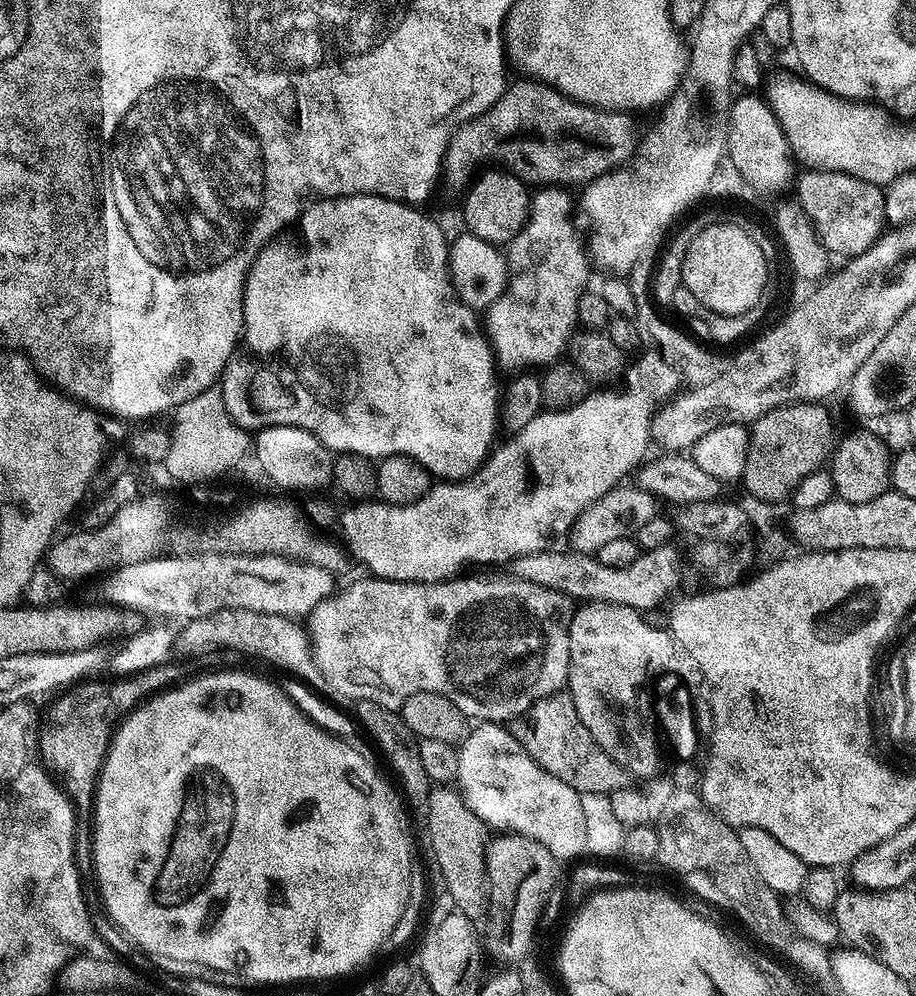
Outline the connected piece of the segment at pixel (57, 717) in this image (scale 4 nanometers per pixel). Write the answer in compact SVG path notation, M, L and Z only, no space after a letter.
M175 662L159 664L150 670L136 672L132 676L113 679L113 684L77 683L61 691L55 697L57 700L49 706L48 717L43 717L42 727L38 732L41 756L39 759L62 785L75 807L77 868L87 869L87 864L89 867L94 860L93 837L89 835L94 828L94 797L118 725L128 713L135 712L141 704L151 701L153 696L179 685L185 679L183 676L182 665Z

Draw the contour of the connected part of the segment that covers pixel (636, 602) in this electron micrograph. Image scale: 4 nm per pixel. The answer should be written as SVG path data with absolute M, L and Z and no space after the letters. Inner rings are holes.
M672 544L647 549L638 559L630 562L630 566L621 568L602 566L599 558L587 552L545 550L526 554L512 561L510 571L517 580L534 582L534 586L546 586L550 590L558 590L576 602L601 600L645 610L644 608L658 607L675 590L676 583L680 580L680 556L674 549ZM632 579L636 579L637 584Z

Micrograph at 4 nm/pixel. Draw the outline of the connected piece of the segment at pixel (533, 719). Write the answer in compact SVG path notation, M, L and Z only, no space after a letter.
M567 690L551 692L546 698L534 702L515 720L511 721L512 736L524 749L554 778L562 778L566 786L578 793L602 794L607 796L614 790L629 787L628 772L590 738L590 730L582 726L578 718L578 710L574 710L572 695Z

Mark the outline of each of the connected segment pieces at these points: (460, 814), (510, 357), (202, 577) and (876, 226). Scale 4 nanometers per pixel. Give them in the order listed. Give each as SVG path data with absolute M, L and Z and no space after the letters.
M436 786L431 789L426 801L428 807L428 840L432 843L432 856L436 859L436 868L444 879L443 891L451 900L451 907L470 921L476 922L488 915L488 846L490 829L487 824L464 805L464 797L459 791L448 786Z
M544 186L537 192L540 193L537 196L535 193L530 200L528 223L506 248L508 285L504 288L504 293L487 308L485 316L488 317L483 317L482 320L495 363L500 368L540 370L557 363L565 355L568 342L577 331L578 298L582 298L589 287L590 262L581 237L580 240L576 237L576 228L572 225L573 197L571 200L564 193L567 191L560 186Z
M196 550L191 554L165 554L163 556L156 556L152 560L134 562L130 566L112 569L111 572L103 577L103 599L109 604L116 605L117 608L127 608L129 611L141 614L150 612L158 615L158 618L165 618L170 622L173 622L172 620L187 622L194 618L206 618L206 614L214 614L218 610L258 610L258 614L278 614L279 616L291 616L293 618L307 618L314 610L314 606L318 606L318 602L322 602L326 597L333 595L337 591L338 583L336 584L335 578L330 573L331 571L328 568L323 568L317 564L306 564L303 560L287 560L284 556L243 556L237 552L201 552Z
M808 170L803 174L805 176L801 180L799 177L795 181L794 192L800 195L798 197L800 207L804 209L804 213L812 220L812 225L816 227L816 232L820 235L821 242L828 247L828 251L833 257L844 256L843 258L851 258L862 254L878 237L884 235L886 231L884 218L885 189L881 185L871 184L841 172Z

